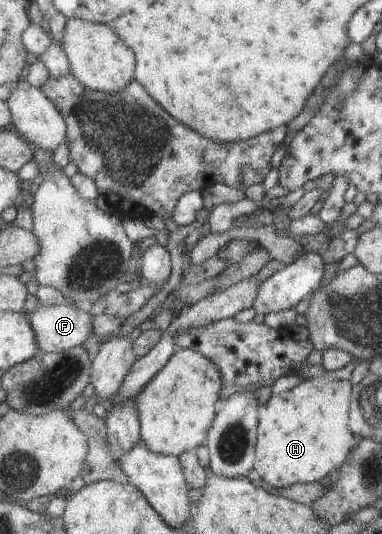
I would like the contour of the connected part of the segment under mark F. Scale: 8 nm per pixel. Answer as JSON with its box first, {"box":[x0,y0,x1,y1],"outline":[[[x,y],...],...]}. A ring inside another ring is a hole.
{"box":[29,303,96,354],"outline":[[[38,303],[34,309],[29,320],[45,352],[57,354],[83,346],[96,333],[95,316],[85,307],[70,304],[44,307]]]}

